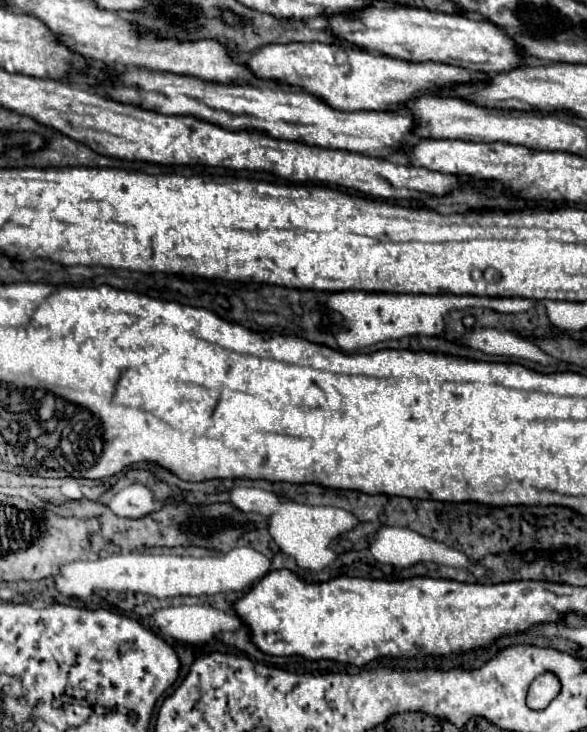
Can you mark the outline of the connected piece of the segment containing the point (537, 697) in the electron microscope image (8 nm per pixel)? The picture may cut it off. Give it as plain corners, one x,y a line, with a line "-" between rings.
545,671
533,679
527,691
527,705
531,709
545,709
561,691
561,681
555,673

